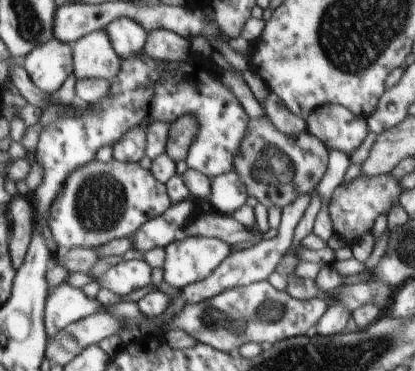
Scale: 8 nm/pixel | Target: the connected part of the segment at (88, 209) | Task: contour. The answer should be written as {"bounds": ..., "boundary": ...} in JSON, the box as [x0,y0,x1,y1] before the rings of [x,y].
{"bounds":[48,158,172,252],"boundary":[[[95,158],[67,175],[62,189],[48,210],[48,234],[53,235],[61,252],[73,247],[96,249],[113,239],[131,239],[142,224],[161,216],[172,203],[166,184],[159,182],[149,169],[143,169],[139,163],[115,158],[104,163]]]}

